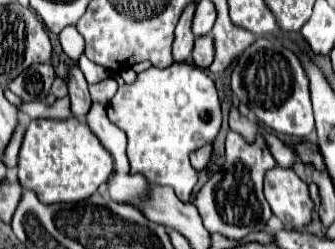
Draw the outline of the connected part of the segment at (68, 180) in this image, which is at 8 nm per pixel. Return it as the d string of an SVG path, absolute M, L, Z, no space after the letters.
M77 118L31 120L19 150L19 184L37 192L43 204L79 202L97 192L113 170L113 158L103 150L91 128Z

